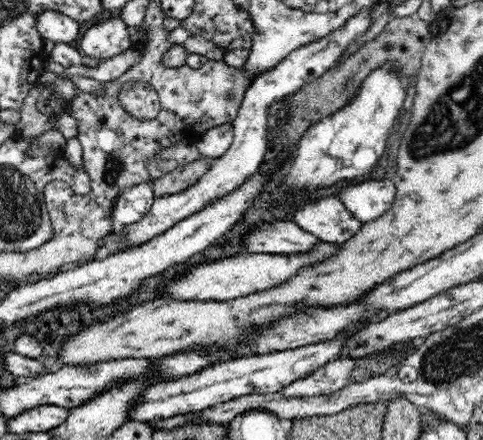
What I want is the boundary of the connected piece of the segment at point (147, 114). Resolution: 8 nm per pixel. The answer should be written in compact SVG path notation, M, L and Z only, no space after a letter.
M124 83L118 91L118 98L126 113L130 113L138 120L150 120L158 116L159 97L150 83Z

